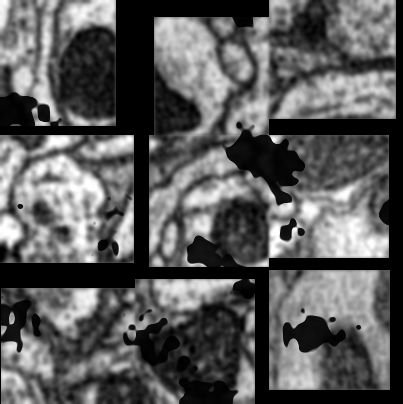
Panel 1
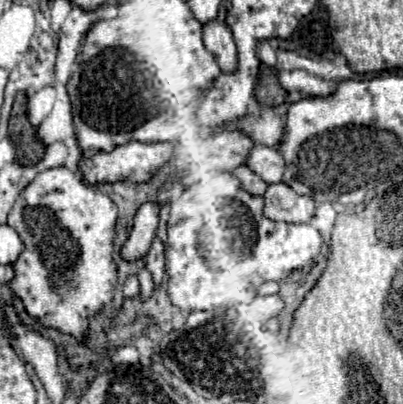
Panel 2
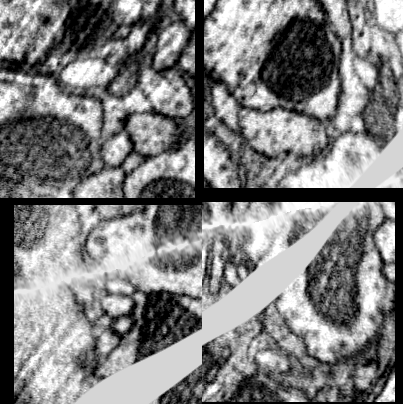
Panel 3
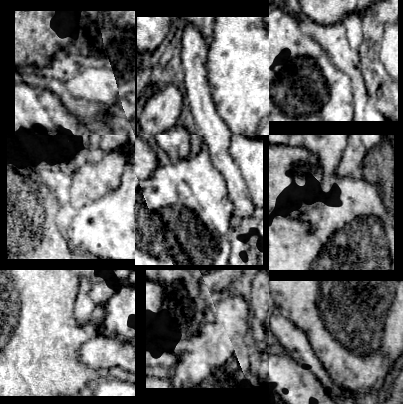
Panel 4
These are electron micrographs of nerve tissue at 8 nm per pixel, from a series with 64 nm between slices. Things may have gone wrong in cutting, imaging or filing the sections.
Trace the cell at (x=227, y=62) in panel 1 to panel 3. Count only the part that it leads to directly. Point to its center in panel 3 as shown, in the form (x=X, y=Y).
(x=172, y=39)

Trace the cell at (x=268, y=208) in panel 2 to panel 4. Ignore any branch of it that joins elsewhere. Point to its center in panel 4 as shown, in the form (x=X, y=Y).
(x=91, y=181)

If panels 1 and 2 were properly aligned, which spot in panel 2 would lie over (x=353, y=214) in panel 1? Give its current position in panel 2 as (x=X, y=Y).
(x=365, y=219)

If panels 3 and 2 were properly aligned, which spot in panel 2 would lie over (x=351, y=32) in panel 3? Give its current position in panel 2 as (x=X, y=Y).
(x=52, y=73)

